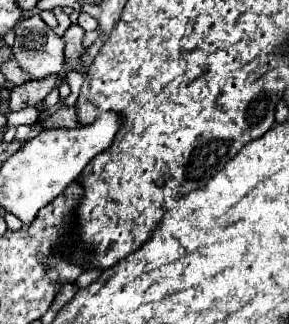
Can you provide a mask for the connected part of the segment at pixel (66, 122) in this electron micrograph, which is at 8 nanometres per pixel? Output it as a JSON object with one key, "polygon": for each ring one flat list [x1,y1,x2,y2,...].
{"polygon":[[63,107,41,123,43,128,75,128,77,110,75,107]]}

